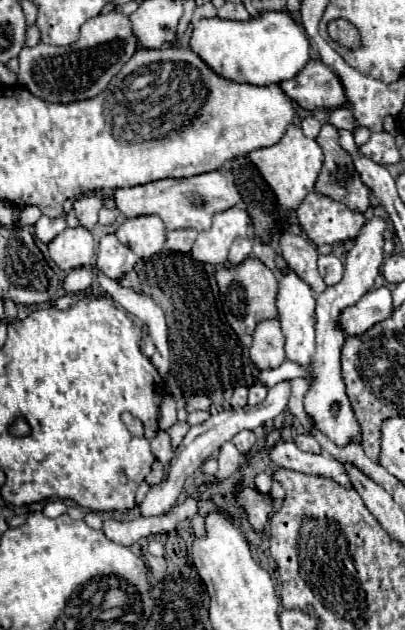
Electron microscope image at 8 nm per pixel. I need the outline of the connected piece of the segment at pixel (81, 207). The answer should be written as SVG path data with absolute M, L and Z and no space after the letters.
M82 198L74 202L76 218L80 220L80 226L86 230L92 230L92 226L98 222L98 210L102 208L100 198Z

